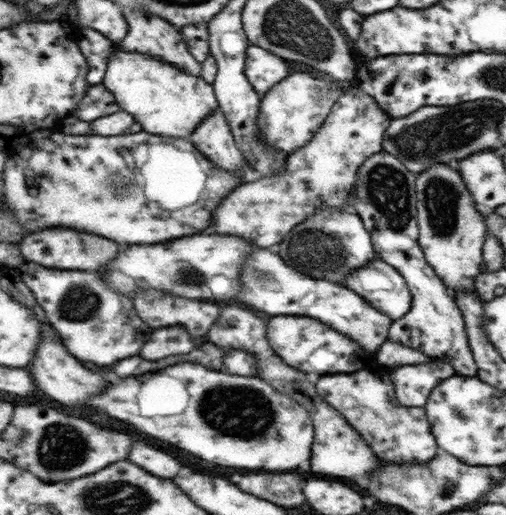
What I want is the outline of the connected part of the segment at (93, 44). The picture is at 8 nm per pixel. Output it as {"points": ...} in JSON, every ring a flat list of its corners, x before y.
{"points":[[88,27,80,28,80,35,79,45,90,64,87,80,94,85,102,84,109,57,117,46,102,33]]}

